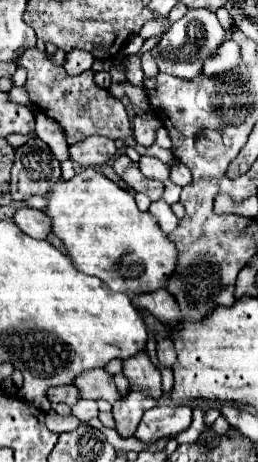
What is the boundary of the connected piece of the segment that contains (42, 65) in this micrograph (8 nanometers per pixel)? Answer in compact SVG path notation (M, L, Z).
M30 50L30 54L22 54L18 60L16 60L16 66L22 66L26 68L28 72L28 80L26 80L26 90L28 90L28 96L32 100L32 104L36 104L38 110L42 110L44 114L48 114L50 118L54 118L64 134L66 134L66 140L68 144L76 144L76 142L82 142L86 140L88 136L106 136L106 138L122 138L126 140L126 146L134 146L140 154L150 154L154 158L160 158L164 164L172 164L174 162L174 156L170 150L166 148L160 148L158 144L152 144L150 148L144 148L144 146L138 146L132 138L132 128L130 128L130 120L126 116L126 110L124 110L124 104L118 102L108 90L100 88L96 82L94 82L94 72L88 70L86 74L78 74L78 76L70 76L62 66L54 66L46 52L40 52L40 50Z

